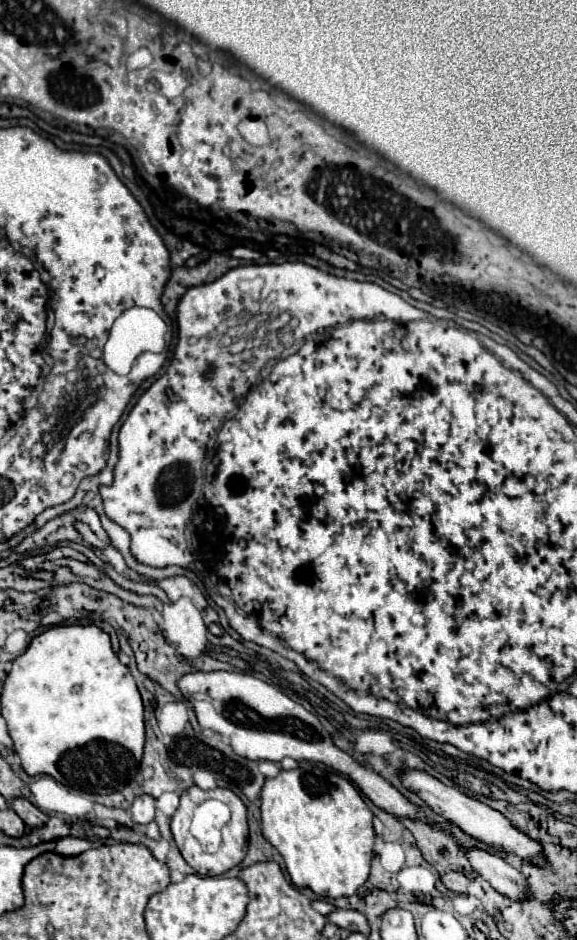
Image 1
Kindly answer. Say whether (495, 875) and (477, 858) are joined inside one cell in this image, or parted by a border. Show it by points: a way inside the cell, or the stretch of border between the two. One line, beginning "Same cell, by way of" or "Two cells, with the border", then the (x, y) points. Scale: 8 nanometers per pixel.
Same cell, by way of (486, 868)

